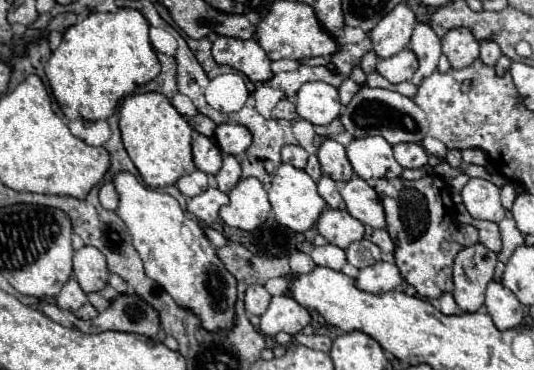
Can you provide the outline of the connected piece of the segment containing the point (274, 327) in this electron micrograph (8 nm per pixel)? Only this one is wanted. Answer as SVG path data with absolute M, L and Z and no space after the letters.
M282 295L272 297L266 313L260 317L260 331L270 337L274 337L280 331L296 335L308 323L310 313L302 305L298 305L290 295Z

